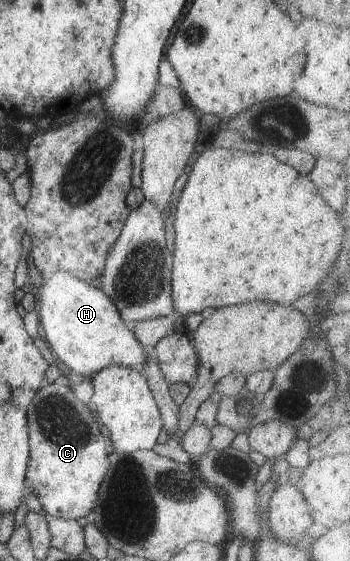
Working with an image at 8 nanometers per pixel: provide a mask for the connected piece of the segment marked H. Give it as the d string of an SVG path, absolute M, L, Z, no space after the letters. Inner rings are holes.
M56 272L49 280L43 281L40 288L41 305L39 322L41 336L46 341L55 359L62 361L73 373L90 376L110 366L126 366L133 369L143 368L147 357L152 352L143 347L137 337L125 326L113 301L100 289L92 287L84 280L76 279L70 274Z

